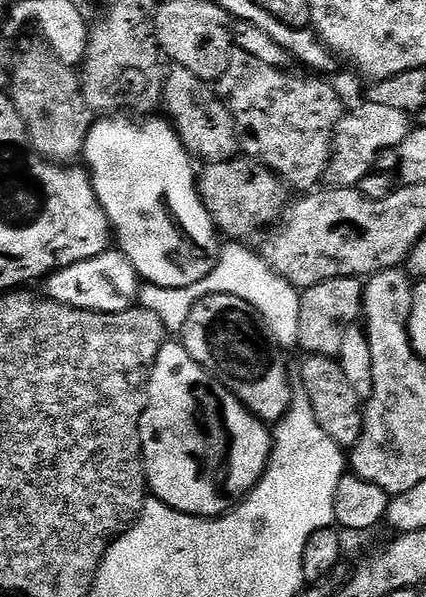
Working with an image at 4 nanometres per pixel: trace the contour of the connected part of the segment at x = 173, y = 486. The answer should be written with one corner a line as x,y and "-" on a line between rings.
164,342
163,348
157,353
157,361
151,367
151,377
147,380
147,408
143,414
143,420
139,426
139,436
143,442
143,469
147,472
147,485
150,494
158,499
160,503
169,505
175,511
186,515
195,515
199,519
213,519
226,515
236,505
247,498
253,487
259,484
259,479
267,471
267,462
271,460
271,448
273,446
273,435
268,424
260,421
247,406
231,392
228,384
215,378
211,372
205,370
197,360
187,352
182,342

